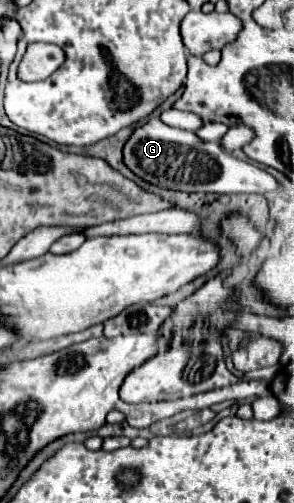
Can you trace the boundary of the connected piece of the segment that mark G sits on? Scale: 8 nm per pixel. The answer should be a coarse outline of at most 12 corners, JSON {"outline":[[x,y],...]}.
{"outline":[[152,118],[124,162],[170,190],[266,194],[274,176]]}

